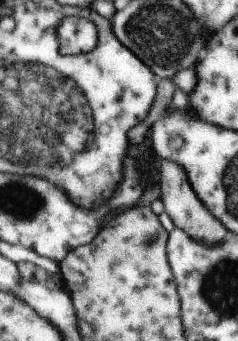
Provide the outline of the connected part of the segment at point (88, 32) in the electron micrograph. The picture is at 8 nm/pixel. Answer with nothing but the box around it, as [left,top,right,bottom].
[59,16,97,56]

